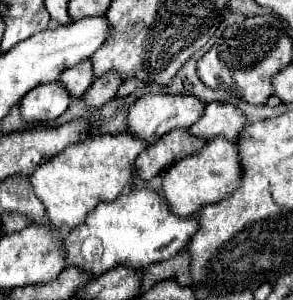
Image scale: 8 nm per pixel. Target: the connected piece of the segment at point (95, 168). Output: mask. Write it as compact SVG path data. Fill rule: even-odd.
M121 132L115 136L99 134L91 136L85 142L77 142L67 146L43 166L39 166L29 178L37 198L47 208L47 218L55 228L67 226L69 230L85 222L87 214L95 210L99 202L113 202L123 190L127 190L135 178L135 158L147 148L149 144L135 134Z

